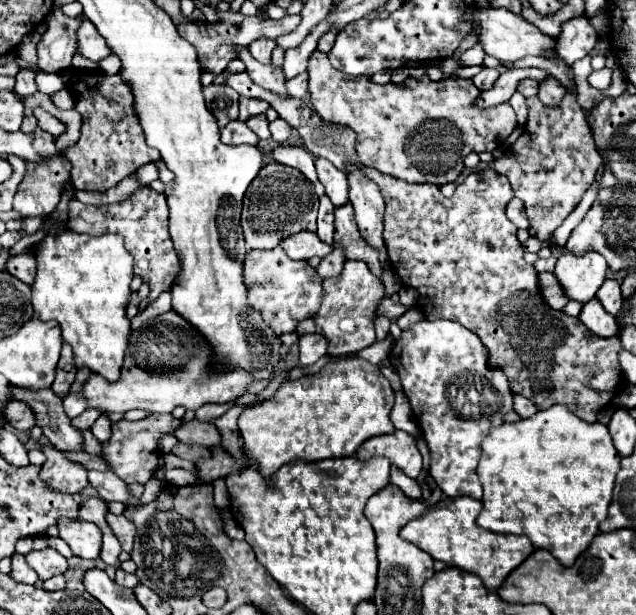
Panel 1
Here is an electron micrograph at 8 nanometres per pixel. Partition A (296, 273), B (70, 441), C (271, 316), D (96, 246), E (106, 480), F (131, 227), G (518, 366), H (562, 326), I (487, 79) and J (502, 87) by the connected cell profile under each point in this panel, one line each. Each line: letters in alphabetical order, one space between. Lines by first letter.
A C
B
D
E
F
G H
I
J

